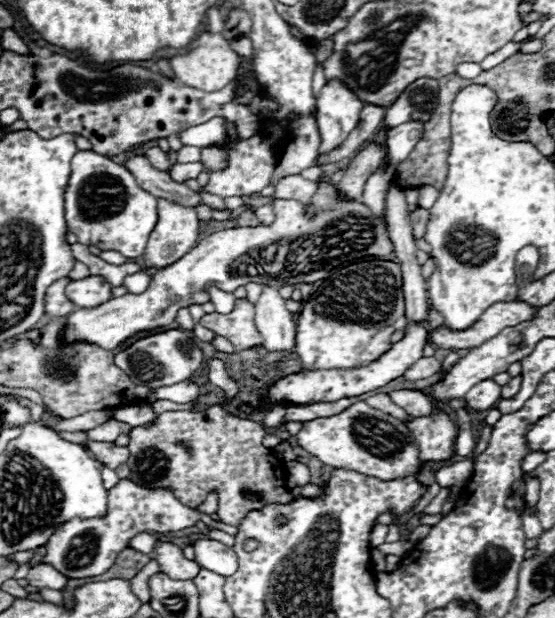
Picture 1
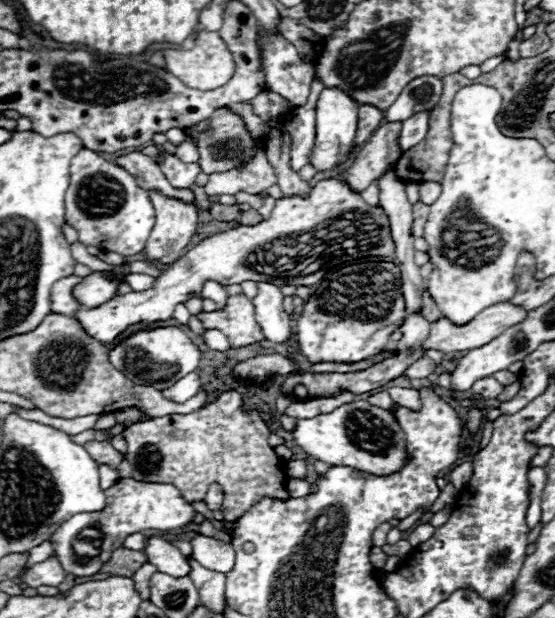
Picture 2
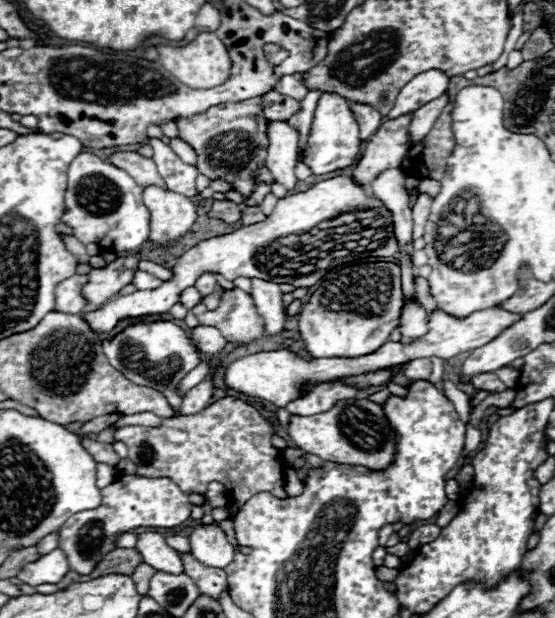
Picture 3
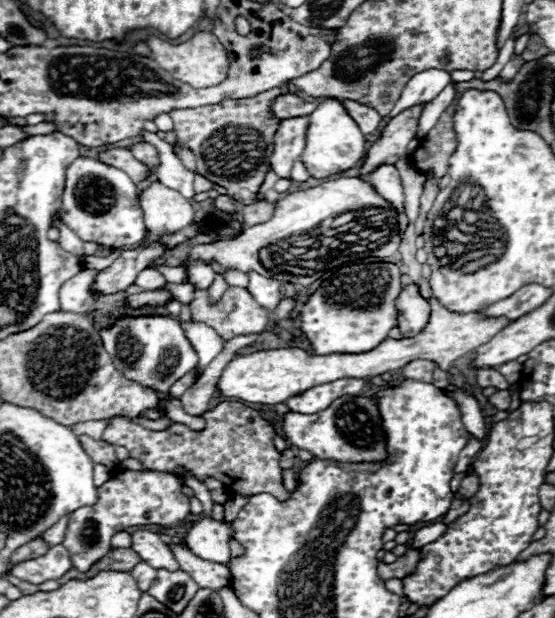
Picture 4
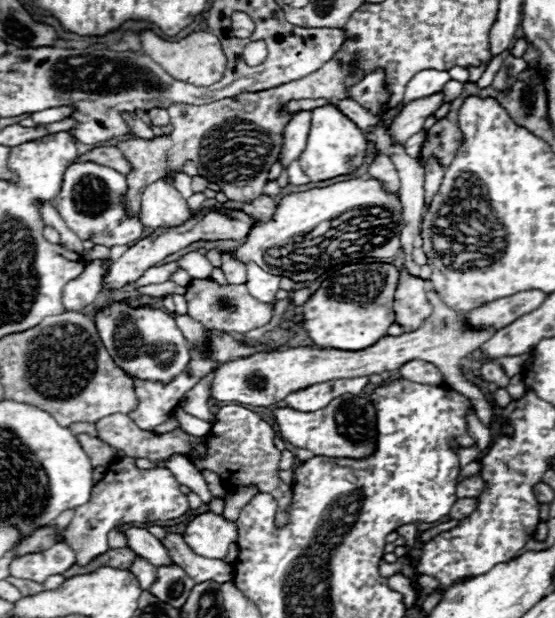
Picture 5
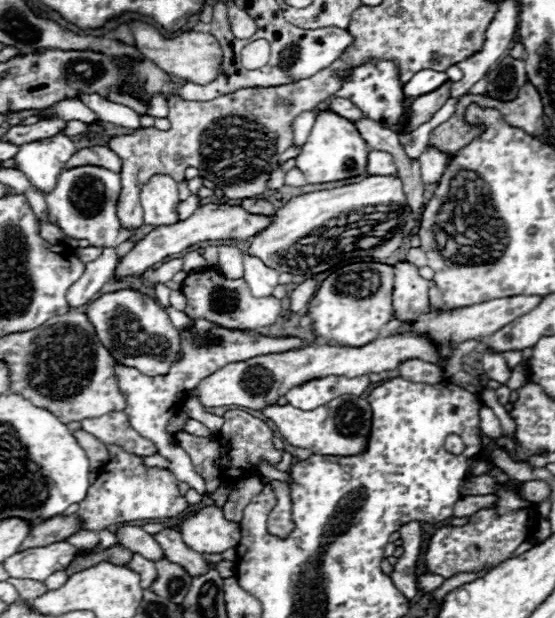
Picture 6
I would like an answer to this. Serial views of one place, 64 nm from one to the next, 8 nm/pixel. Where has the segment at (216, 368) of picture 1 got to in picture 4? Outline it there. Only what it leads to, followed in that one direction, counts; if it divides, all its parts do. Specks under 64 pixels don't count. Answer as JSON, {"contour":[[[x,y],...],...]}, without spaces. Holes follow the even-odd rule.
{"contour":[[[226,400],[220,404],[220,408],[212,408],[204,412],[200,418],[206,422],[204,430],[192,430],[186,424],[172,422],[166,430],[156,432],[146,430],[140,424],[132,424],[124,416],[116,416],[106,426],[102,440],[114,446],[124,446],[130,452],[130,458],[142,462],[144,466],[142,470],[166,472],[178,476],[180,466],[190,474],[194,474],[200,482],[212,476],[224,482],[234,494],[240,496],[268,492],[278,500],[288,500],[290,492],[282,486],[280,452],[272,444],[276,430],[268,420],[260,416],[260,412],[246,408],[242,402]]]}

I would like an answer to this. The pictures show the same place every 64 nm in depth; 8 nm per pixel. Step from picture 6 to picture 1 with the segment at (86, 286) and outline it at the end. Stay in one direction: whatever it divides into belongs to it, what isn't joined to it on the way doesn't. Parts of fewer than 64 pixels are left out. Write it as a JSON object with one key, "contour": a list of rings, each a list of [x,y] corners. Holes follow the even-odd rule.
{"contour":[[[62,278],[62,280],[54,282],[52,286],[48,286],[46,298],[44,298],[44,302],[46,302],[46,306],[44,306],[46,314],[44,314],[44,316],[46,316],[46,318],[68,316],[68,314],[74,310],[74,306],[68,304],[68,298],[66,298],[66,294],[64,294],[66,284],[68,284],[68,280]]]}

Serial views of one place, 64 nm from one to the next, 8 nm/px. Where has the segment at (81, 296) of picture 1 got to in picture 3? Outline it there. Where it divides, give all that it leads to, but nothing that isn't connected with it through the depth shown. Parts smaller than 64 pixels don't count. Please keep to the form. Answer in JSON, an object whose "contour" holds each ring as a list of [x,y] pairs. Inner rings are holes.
{"contour":[[[120,256],[116,262],[106,268],[96,268],[88,274],[88,282],[82,286],[82,296],[88,300],[88,306],[100,306],[118,294],[126,284],[132,282],[134,272],[138,270],[136,256]]]}

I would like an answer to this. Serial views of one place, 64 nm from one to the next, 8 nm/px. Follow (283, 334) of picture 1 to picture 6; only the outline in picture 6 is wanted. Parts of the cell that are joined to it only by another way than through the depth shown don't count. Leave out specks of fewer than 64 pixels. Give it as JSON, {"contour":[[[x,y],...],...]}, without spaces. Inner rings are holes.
{"contour":[[[244,252],[244,280],[256,298],[272,296],[274,286],[278,286],[276,270],[268,270],[258,258],[252,258],[246,252]]]}

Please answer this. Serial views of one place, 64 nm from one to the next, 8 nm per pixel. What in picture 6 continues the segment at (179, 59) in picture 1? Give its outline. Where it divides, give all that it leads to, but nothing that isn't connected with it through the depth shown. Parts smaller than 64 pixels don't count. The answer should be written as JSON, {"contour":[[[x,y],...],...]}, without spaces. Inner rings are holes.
{"contour":[[[134,22],[130,24],[132,34],[136,38],[138,50],[152,62],[156,62],[164,72],[170,76],[194,82],[194,84],[208,84],[218,76],[220,64],[222,64],[222,50],[218,46],[218,40],[212,34],[204,32],[184,32],[172,40],[164,38],[156,28],[144,22]]]}

